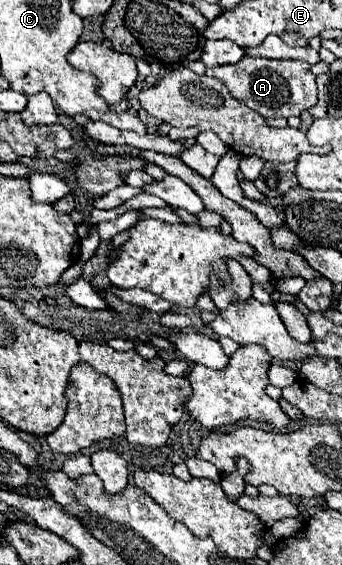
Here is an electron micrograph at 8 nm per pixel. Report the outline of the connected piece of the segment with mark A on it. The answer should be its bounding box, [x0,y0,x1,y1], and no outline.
[205,57,317,119]

